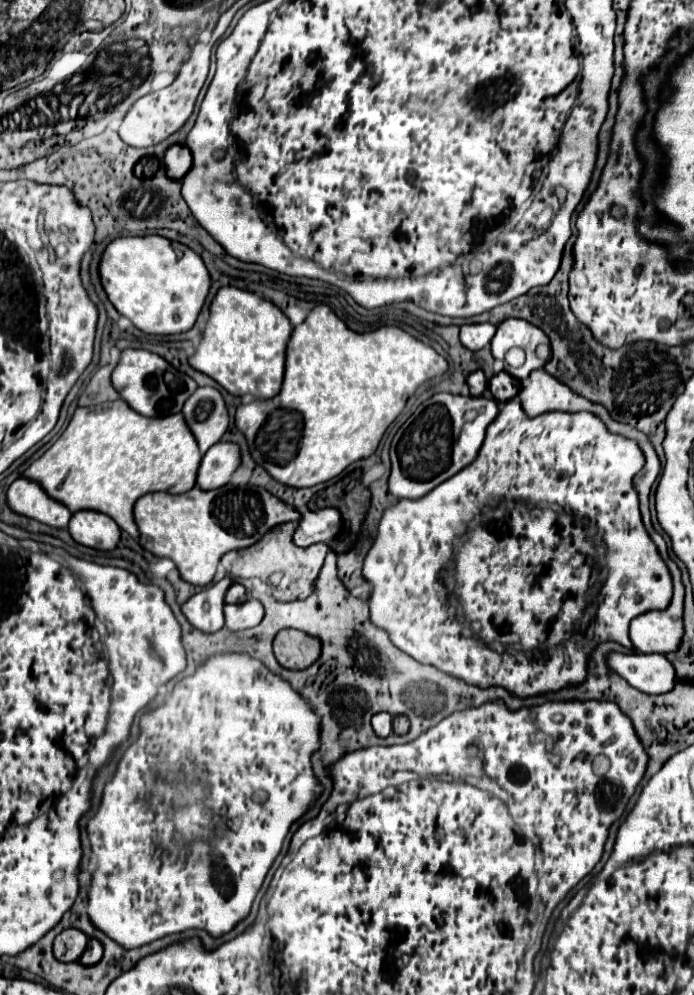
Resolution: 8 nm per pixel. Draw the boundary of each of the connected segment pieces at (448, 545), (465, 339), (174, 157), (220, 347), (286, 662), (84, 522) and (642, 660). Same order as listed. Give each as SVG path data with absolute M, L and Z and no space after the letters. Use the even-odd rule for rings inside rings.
M514 396L512 400L508 400L502 408L500 408L500 416L496 416L496 420L492 422L492 426L488 426L484 444L476 456L476 460L472 464L468 464L468 468L462 468L456 476L452 476L450 480L446 480L444 484L440 484L436 490L428 492L428 496L420 498L420 500L398 500L394 506L386 508L382 514L382 520L378 524L378 532L376 538L364 558L364 566L362 566L362 578L372 584L372 592L368 598L368 606L370 606L370 618L372 624L376 624L378 628L384 628L392 640L392 644L396 648L400 648L402 652L406 652L408 656L412 656L418 662L424 662L428 666L436 666L440 672L460 678L466 684L476 684L478 688L490 688L490 686L502 686L506 688L510 694L518 696L518 698L532 698L532 696L540 696L540 694L548 694L548 692L560 692L560 688L570 688L572 684L582 684L587 675L587 664L592 651L584 650L576 640L572 640L574 636L574 624L578 624L584 618L586 608L590 606L590 598L588 598L588 588L592 584L592 564L588 564L586 558L594 556L596 552L596 540L588 536L588 528L586 524L580 520L584 516L578 514L578 510L588 510L590 516L588 520L596 522L600 532L606 534L606 566L608 566L608 576L602 584L600 596L598 596L598 604L596 604L596 620L592 622L592 626L588 628L588 636L594 638L594 642L620 642L624 646L630 648L630 638L628 638L628 626L630 620L644 614L644 612L652 612L652 610L664 610L668 608L670 600L672 600L672 578L670 572L666 568L666 564L662 562L656 544L652 544L652 538L648 536L642 518L640 518L640 510L638 510L638 496L636 496L636 488L634 488L634 476L640 472L640 468L644 466L644 454L640 450L638 444L634 444L634 440L620 436L620 434L612 434L608 432L606 424L598 418L592 416L590 412L546 412L544 416L534 416L528 418L524 416L518 398ZM500 496L510 496L510 500L500 502ZM492 500L500 502L494 510L492 510L492 518L496 520L496 534L492 530L492 524L480 524L472 530L468 530L468 534L464 538L460 538L460 546L454 546L454 558L452 558L452 542L456 536L464 534L468 524L476 518L476 514L484 508L490 506ZM550 504L558 504L562 506L562 510L552 510L548 508ZM450 560L454 563L454 579L451 588L449 588L449 596L458 602L462 618L456 616L456 608L452 608L446 600L446 588L440 580L440 576L446 572ZM494 642L500 642L504 650L504 654L498 654L496 648L492 648ZM542 654L542 660L534 660L532 656Z
M468 324L460 328L460 342L464 348L476 352L490 344L490 340L494 338L494 332L496 332L496 326L492 324Z
M172 144L166 154L164 154L164 166L166 166L166 174L174 180L180 180L192 166L192 156L190 150L182 144Z
M220 288L210 304L210 318L202 332L202 340L188 358L188 364L216 380L234 396L252 394L256 398L272 398L282 386L286 342L290 334L290 320L272 302L240 288Z
M282 630L274 640L274 656L288 670L304 670L318 660L320 640L298 630Z
M92 510L72 514L68 530L78 544L94 550L114 550L120 542L118 524L110 516Z
M610 654L608 664L630 686L646 694L666 694L676 684L676 670L664 654Z

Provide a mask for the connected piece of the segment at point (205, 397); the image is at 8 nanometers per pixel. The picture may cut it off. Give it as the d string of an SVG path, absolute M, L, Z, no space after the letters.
M196 388L196 392L184 402L182 416L202 454L228 430L226 404L216 388Z

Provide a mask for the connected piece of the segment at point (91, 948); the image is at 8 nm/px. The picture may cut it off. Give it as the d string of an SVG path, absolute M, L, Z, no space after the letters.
M90 940L90 942L88 942L88 948L86 948L84 954L80 956L80 964L92 966L92 964L100 962L100 958L102 958L102 946L100 946L100 942L98 942L98 940Z

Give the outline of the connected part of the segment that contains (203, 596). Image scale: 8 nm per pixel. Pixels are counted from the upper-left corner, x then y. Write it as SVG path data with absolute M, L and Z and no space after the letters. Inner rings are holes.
M222 578L214 586L190 596L182 604L182 612L188 622L202 632L216 632L224 626L224 592L232 584L232 578Z

